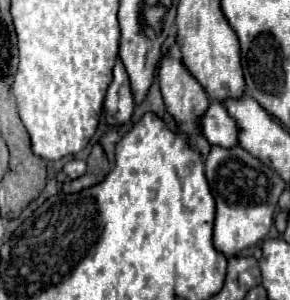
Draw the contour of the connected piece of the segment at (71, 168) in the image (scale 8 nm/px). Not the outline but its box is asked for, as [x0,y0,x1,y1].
[63,160,85,178]

